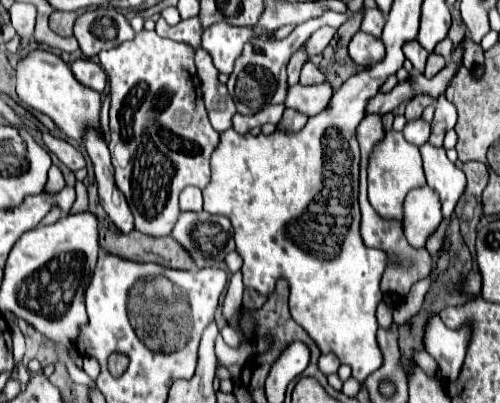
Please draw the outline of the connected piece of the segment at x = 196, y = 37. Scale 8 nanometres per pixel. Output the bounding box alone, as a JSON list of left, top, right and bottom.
[156,17,202,49]

